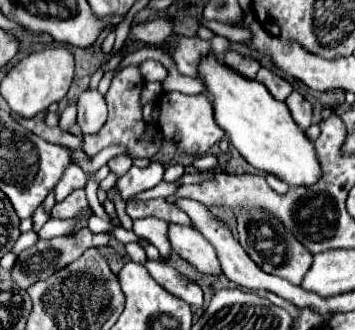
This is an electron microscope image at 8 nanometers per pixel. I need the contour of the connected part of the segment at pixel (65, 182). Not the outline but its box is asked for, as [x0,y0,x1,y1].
[55,165,87,201]

